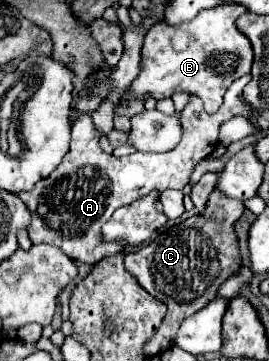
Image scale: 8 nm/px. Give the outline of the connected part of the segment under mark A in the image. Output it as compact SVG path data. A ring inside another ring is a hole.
M244 75L240 79L236 79L226 95L224 95L224 103L222 107L216 111L216 113L206 113L204 107L200 105L200 99L198 97L190 97L188 105L180 111L180 125L182 125L182 139L180 143L172 149L172 151L166 151L166 153L132 153L132 155L126 155L126 157L114 157L114 155L106 155L100 145L98 145L98 139L100 139L100 133L96 133L96 125L92 123L92 117L90 115L82 115L74 125L72 125L72 141L70 141L70 151L64 155L62 163L44 179L40 179L30 191L24 191L20 193L18 197L26 203L28 211L32 213L32 219L30 219L30 225L28 225L28 237L32 243L50 243L50 245L56 245L60 247L68 257L72 257L74 261L80 261L80 263L98 263L100 259L104 257L112 257L114 253L98 253L98 237L100 237L100 229L102 225L112 217L112 213L120 207L120 205L130 205L134 203L136 199L140 197L146 197L152 189L182 189L196 163L202 161L204 157L208 157L216 145L218 145L218 129L224 121L236 117L236 115L248 115L250 109L248 105L244 105L240 101L240 93L242 89L246 87L246 83L250 81L250 75Z

